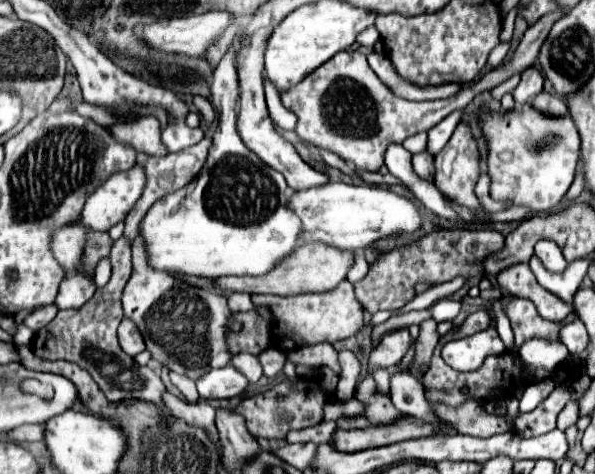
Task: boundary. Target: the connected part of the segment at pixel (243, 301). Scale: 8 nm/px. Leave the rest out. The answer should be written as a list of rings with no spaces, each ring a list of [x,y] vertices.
[[[230,293],[228,295],[228,307],[230,307],[230,311],[250,311],[250,309],[254,309],[250,295],[246,295],[246,293]]]

